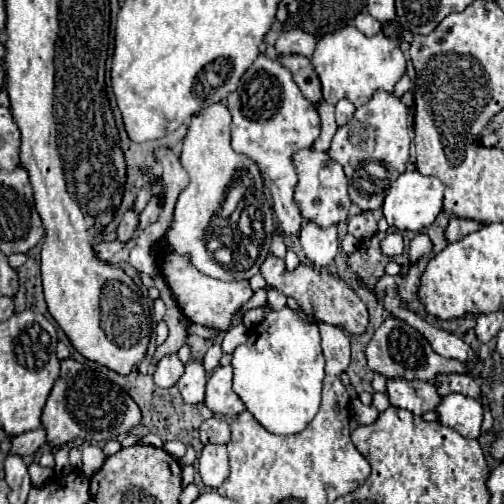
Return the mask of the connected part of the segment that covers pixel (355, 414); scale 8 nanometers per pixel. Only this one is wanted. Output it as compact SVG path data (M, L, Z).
M354 398L350 403L350 416L358 424L374 424L378 418L378 410L374 406L364 406L359 398Z

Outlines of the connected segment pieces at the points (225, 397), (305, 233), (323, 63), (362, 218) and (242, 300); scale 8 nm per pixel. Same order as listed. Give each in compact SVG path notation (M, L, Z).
M218 366L206 384L204 404L222 416L236 416L244 412L244 402L232 390L232 366Z
M304 220L300 230L300 244L314 266L328 266L338 252L336 226L320 228L312 220Z
M344 26L340 28L340 32L322 36L310 62L322 82L322 96L326 100L330 104L338 104L346 98L356 108L364 106L378 88L392 92L400 76L406 72L404 54L400 52L400 48L394 46L390 38L386 38L382 32L366 36L356 26Z
M360 212L348 220L348 232L360 242L368 240L378 232L376 218L372 216L372 212Z
M162 238L158 242L158 250L156 250L156 266L160 268L162 278L166 280L166 284L170 286L176 304L180 306L182 314L194 322L194 324L202 324L202 326L210 326L216 330L226 332L234 320L234 314L252 298L252 288L246 280L240 282L222 282L210 276L204 276L202 272L198 272L192 262L188 260L188 256L176 256L176 252L172 252L168 248L168 242Z

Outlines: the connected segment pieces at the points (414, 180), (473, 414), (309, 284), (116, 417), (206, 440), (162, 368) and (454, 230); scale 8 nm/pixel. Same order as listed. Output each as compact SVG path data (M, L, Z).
M412 170L412 172L404 172L390 188L382 208L384 208L384 218L388 220L390 226L394 226L396 230L404 232L422 232L424 228L428 228L436 216L442 210L442 196L444 196L444 184L434 178L434 176L422 176L420 172Z
M448 394L436 406L438 422L466 438L478 438L482 426L482 404L462 394Z
M270 254L266 258L266 262L260 268L260 274L264 276L264 280L270 288L276 288L284 296L292 296L300 304L300 308L306 312L306 316L310 316L312 320L340 326L350 334L362 334L366 330L368 310L366 310L364 302L336 274L330 274L328 270L320 270L314 266L304 266L304 264L298 264L294 270L288 270L284 258L278 258L274 254Z
M72 358L62 360L60 366L60 376L42 412L42 426L46 428L48 444L58 448L76 438L90 438L92 442L102 442L128 434L134 426L140 424L140 408L118 384L108 382L108 378L96 374L92 368Z
M222 418L204 420L200 426L202 444L226 444L230 440L230 424Z
M170 354L170 356L164 356L158 362L158 368L156 368L156 374L154 374L154 382L160 388L170 388L180 380L182 374L184 374L184 364L180 362L180 358L176 354Z
M452 216L452 218L450 218L450 224L448 224L448 228L446 228L446 240L448 240L448 242L456 242L456 240L464 238L466 234L472 234L472 232L480 230L482 226L484 226L484 222Z

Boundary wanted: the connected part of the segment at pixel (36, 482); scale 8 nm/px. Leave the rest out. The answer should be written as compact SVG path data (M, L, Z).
M32 462L32 464L28 466L28 474L30 474L32 486L34 486L34 488L38 488L38 486L46 484L46 482L52 478L54 470L50 470L50 468L42 468L38 462Z

